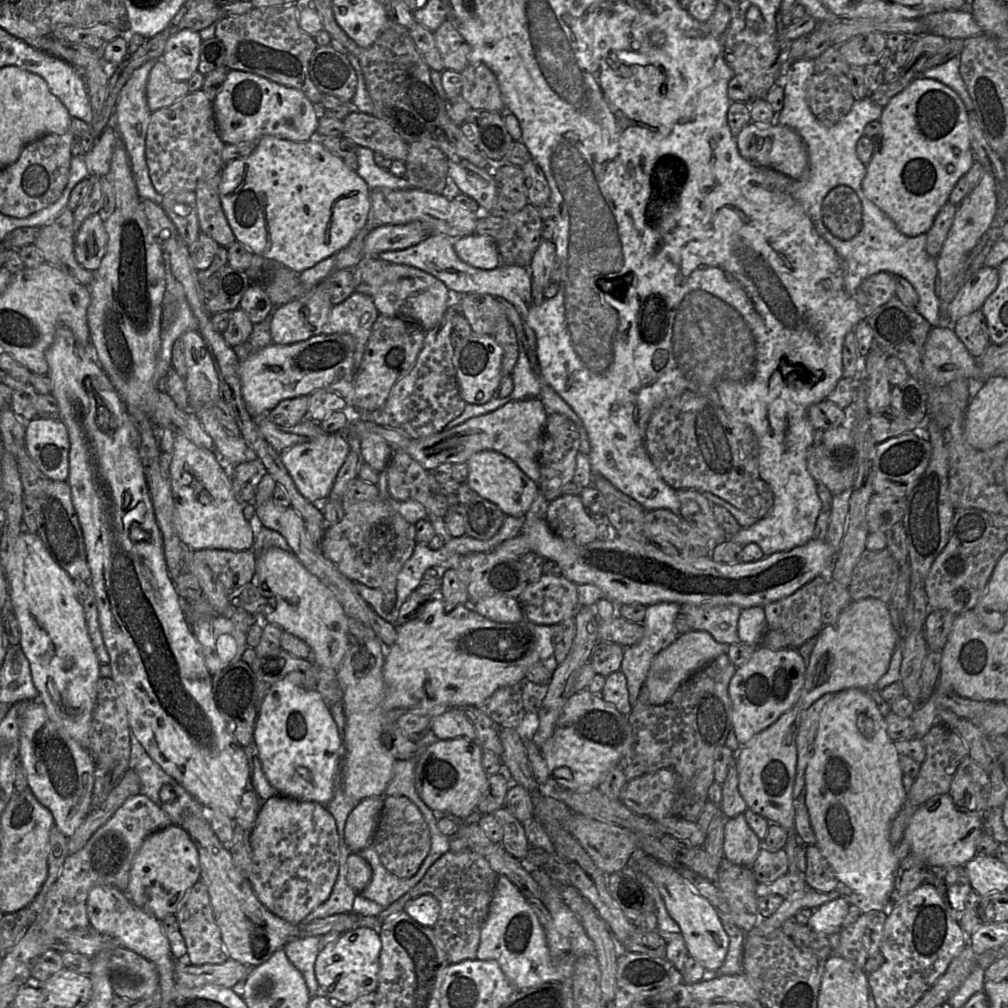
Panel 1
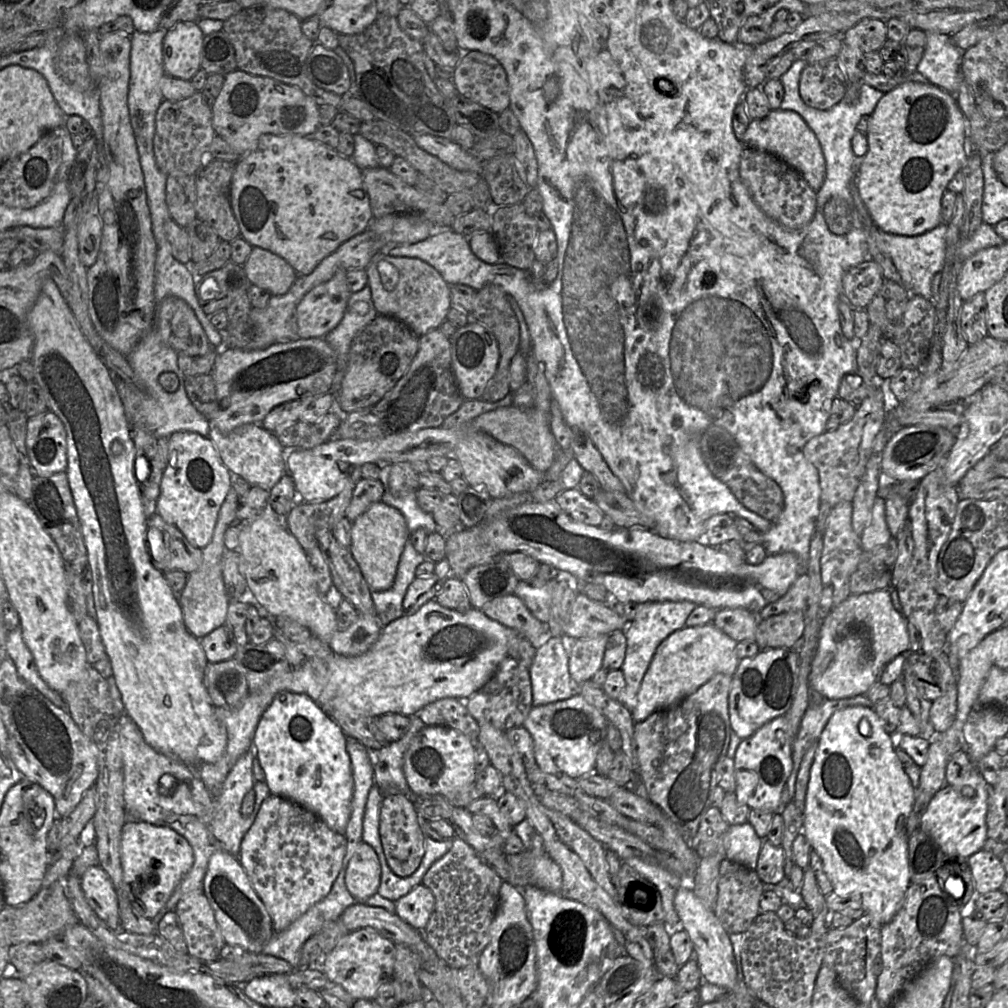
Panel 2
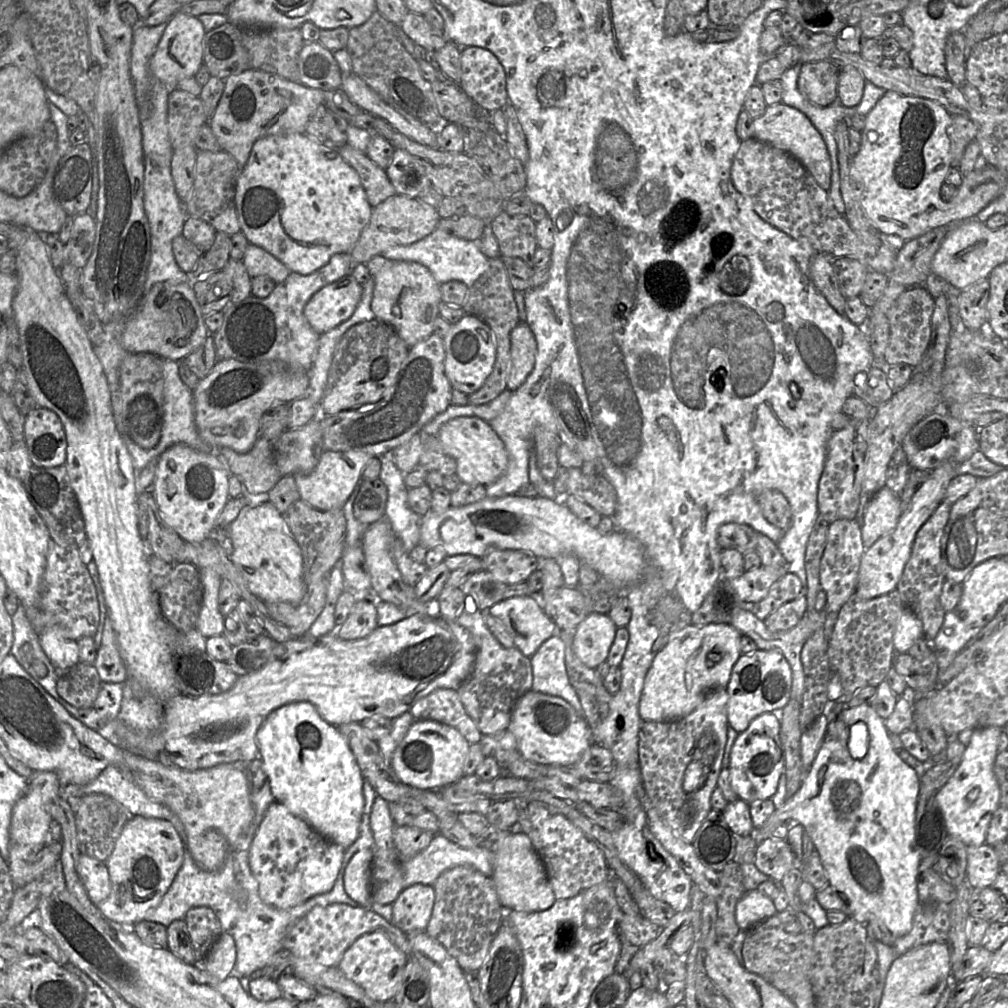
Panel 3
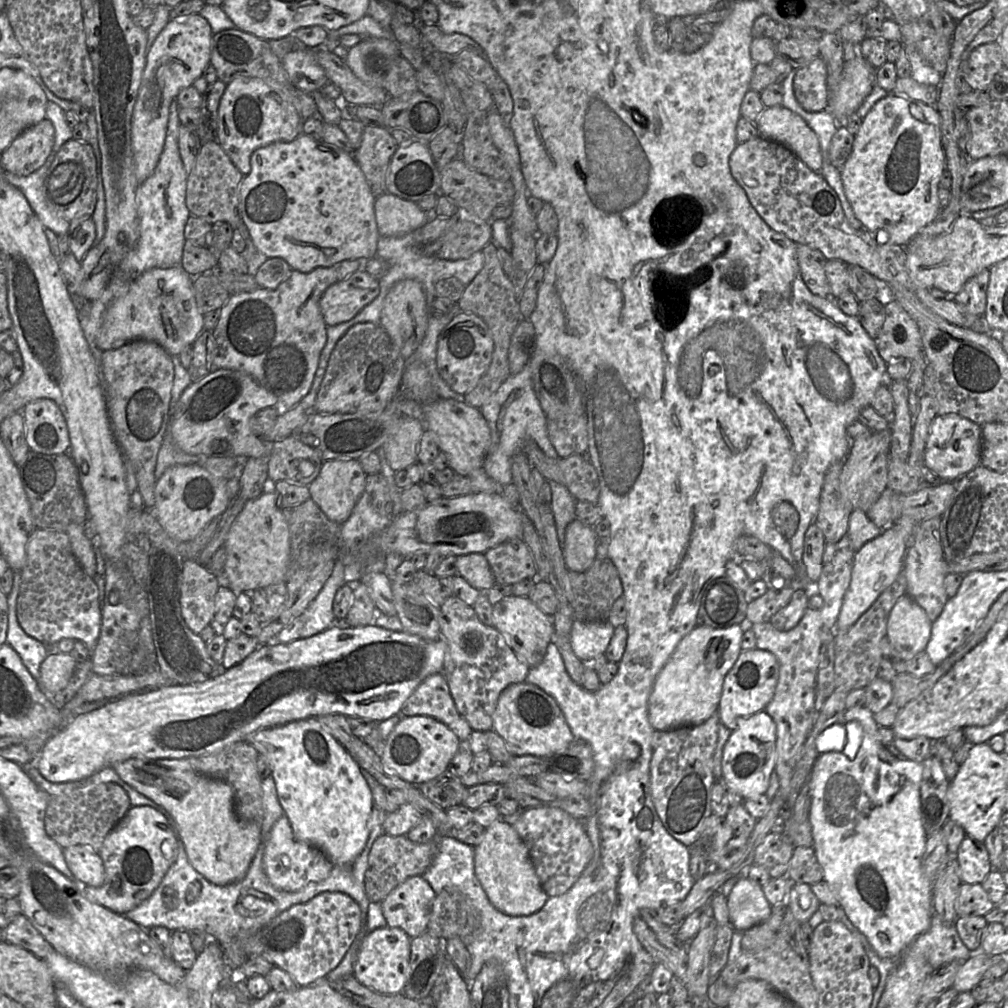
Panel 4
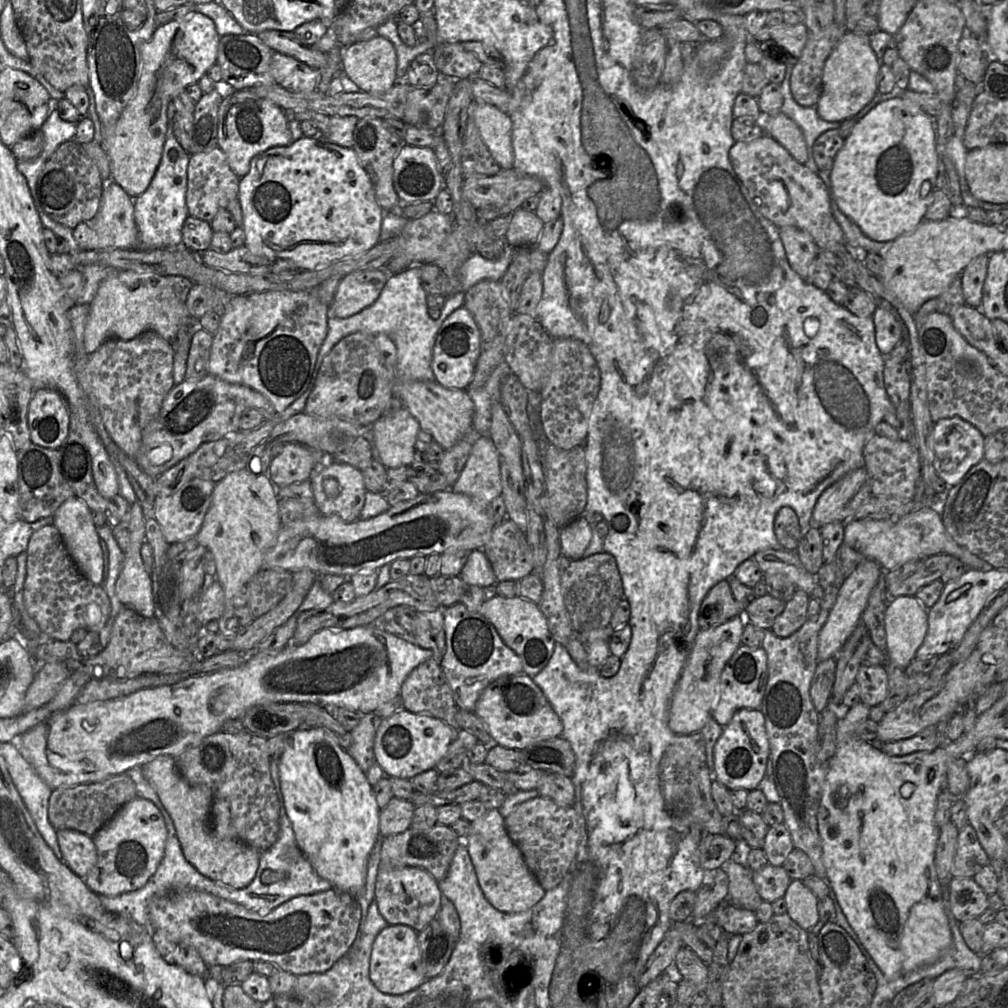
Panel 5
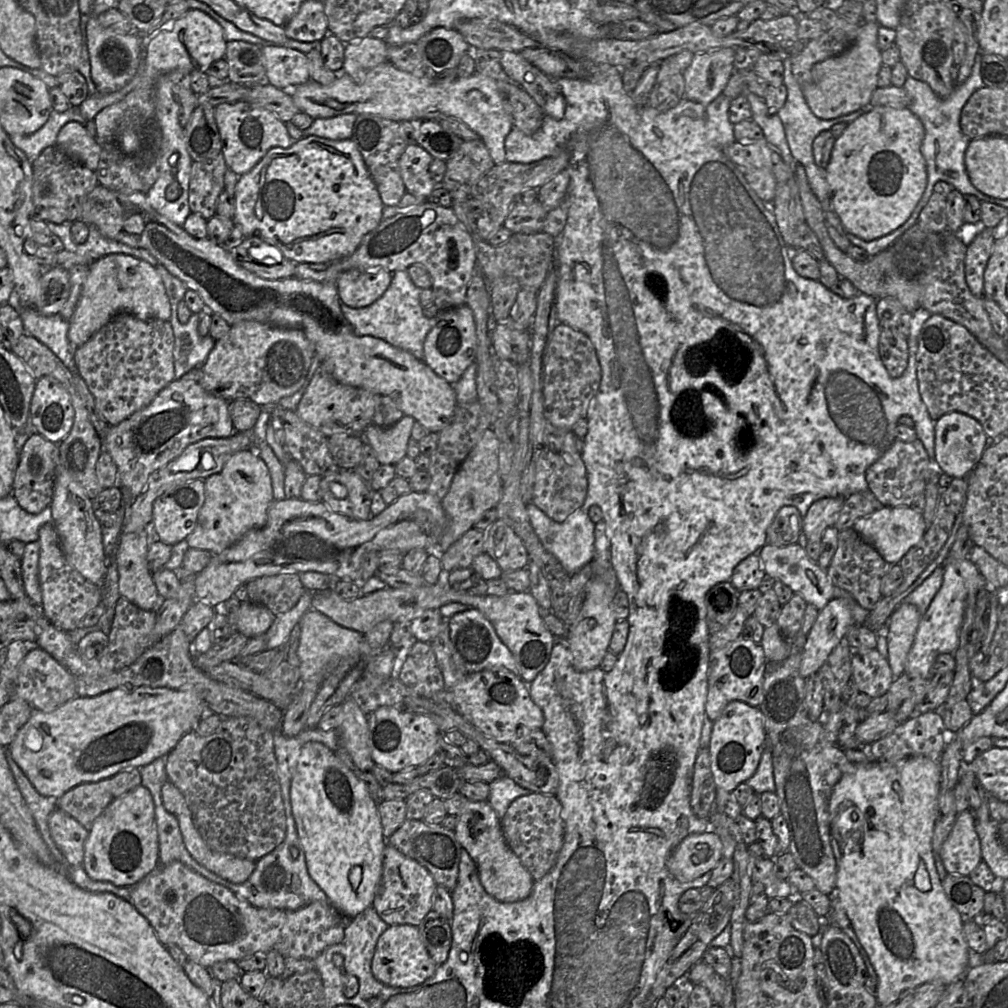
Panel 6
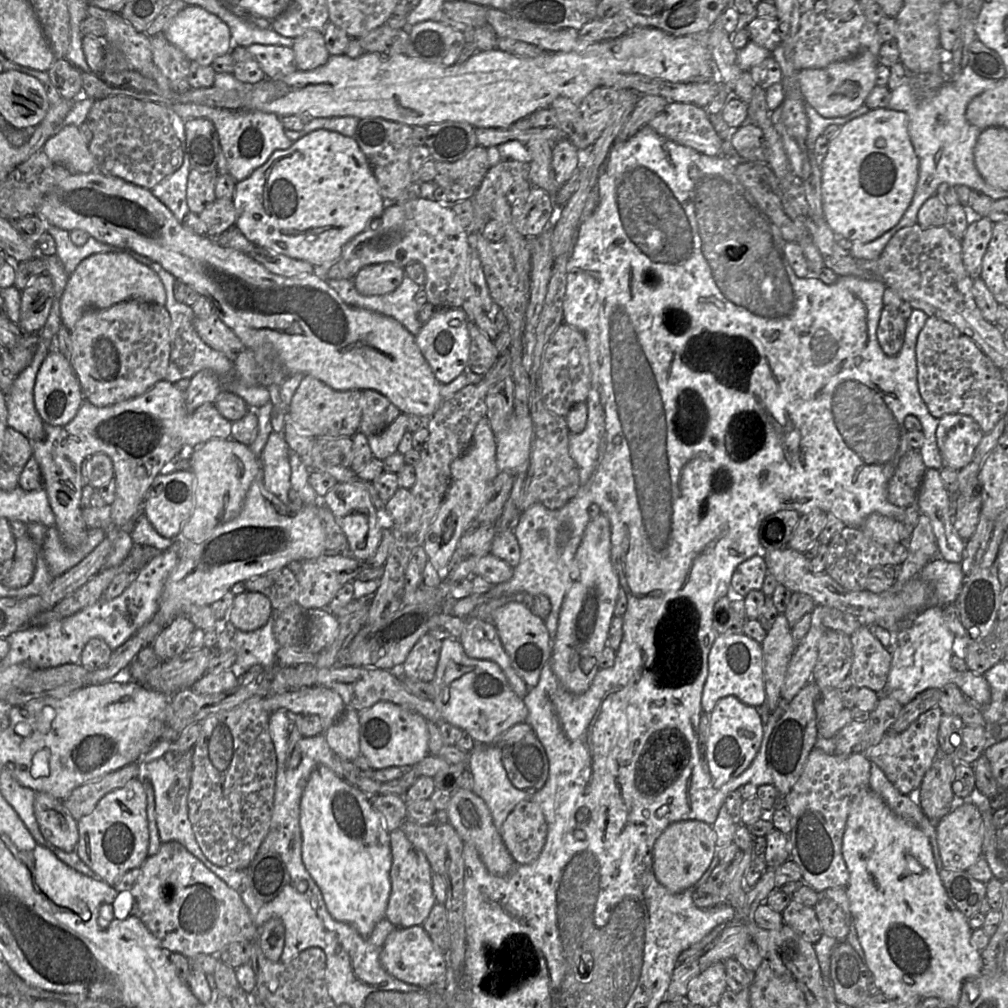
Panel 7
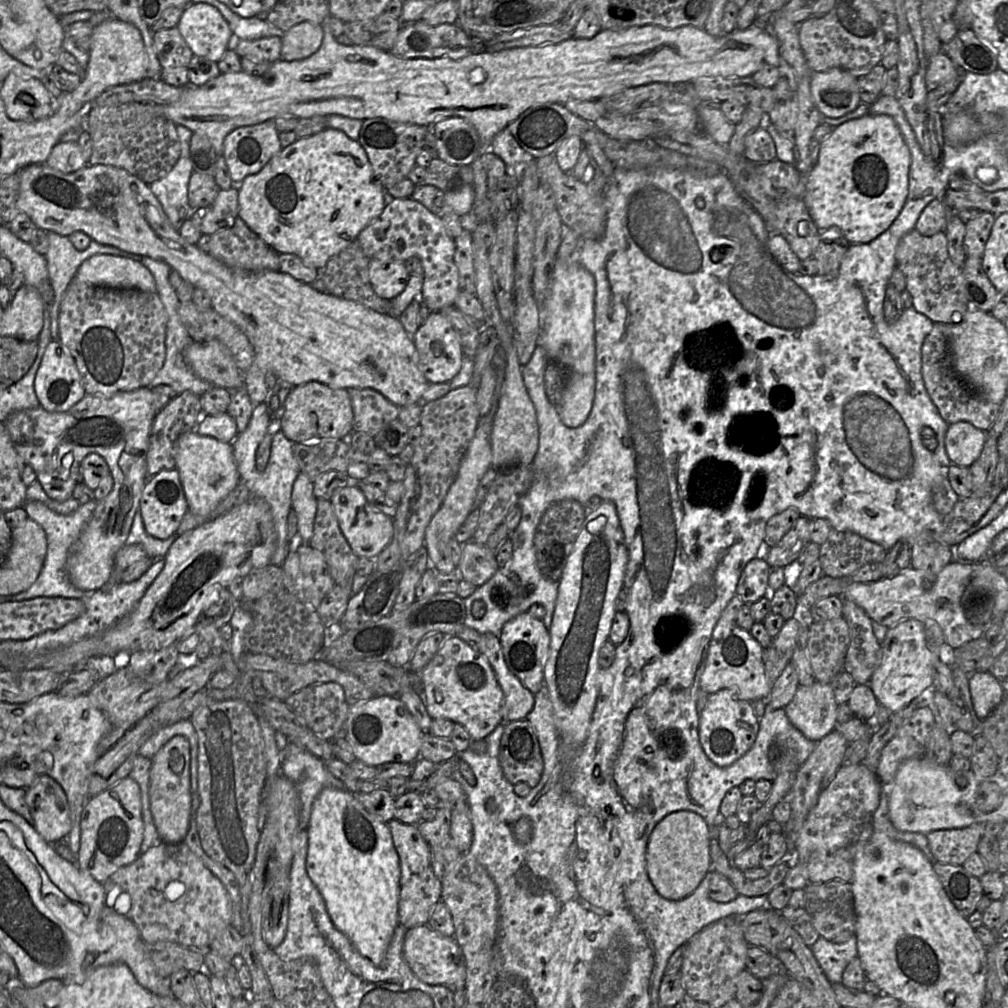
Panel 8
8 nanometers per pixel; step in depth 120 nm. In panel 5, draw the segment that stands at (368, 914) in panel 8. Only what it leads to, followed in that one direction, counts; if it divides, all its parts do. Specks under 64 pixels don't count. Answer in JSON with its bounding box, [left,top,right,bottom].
[278,728,380,896]

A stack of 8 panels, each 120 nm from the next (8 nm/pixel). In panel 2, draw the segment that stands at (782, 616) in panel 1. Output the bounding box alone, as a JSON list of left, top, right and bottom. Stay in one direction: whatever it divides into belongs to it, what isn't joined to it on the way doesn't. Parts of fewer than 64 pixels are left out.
[758,573,809,620]

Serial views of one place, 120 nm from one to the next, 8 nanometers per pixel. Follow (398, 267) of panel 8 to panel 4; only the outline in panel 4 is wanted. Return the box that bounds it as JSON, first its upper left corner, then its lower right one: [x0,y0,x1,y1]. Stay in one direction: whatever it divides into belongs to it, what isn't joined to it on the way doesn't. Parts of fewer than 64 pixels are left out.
[319,267,379,326]

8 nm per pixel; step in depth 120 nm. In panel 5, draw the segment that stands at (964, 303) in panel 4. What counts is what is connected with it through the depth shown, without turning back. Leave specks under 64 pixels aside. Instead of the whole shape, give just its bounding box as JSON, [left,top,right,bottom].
[961,254,990,307]

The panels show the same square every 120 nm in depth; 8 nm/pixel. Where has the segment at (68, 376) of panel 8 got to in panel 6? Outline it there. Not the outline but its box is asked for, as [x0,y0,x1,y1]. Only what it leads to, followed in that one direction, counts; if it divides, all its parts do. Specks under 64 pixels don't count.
[29,376,74,444]

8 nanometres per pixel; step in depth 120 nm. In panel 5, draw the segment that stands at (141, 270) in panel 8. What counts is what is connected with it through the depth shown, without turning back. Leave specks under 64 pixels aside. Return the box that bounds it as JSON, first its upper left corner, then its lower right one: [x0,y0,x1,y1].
[84,271,193,354]

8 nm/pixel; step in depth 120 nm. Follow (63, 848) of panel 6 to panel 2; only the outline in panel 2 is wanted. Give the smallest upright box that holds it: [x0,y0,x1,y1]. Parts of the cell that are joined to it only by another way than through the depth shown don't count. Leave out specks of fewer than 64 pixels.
[81,865,120,928]

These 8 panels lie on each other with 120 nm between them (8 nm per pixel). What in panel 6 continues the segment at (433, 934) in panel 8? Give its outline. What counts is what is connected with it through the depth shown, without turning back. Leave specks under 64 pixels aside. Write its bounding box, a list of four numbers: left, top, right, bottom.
[371,924,438,988]

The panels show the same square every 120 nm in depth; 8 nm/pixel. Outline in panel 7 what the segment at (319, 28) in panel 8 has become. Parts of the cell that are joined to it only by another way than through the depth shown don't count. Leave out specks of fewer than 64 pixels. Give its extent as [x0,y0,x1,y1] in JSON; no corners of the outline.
[291,29,330,71]

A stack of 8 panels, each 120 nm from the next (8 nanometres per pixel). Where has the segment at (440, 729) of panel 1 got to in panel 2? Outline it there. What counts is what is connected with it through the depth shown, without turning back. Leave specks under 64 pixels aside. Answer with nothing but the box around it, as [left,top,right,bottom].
[415,698,479,743]

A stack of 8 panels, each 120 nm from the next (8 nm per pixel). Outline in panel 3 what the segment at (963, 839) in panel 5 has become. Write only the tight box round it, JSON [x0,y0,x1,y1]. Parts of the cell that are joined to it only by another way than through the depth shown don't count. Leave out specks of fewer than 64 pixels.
[966,846,1001,889]

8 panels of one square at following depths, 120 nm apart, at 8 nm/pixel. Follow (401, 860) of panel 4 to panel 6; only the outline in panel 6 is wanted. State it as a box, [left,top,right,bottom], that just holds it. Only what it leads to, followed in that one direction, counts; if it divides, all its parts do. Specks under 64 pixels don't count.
[385,819,462,892]

